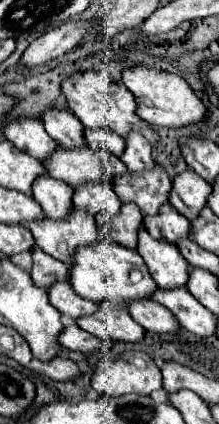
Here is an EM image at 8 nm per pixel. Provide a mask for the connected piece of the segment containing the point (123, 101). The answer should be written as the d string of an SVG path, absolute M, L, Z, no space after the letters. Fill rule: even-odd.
M103 72L75 74L63 82L63 94L69 102L71 112L83 122L85 128L109 128L121 138L127 138L127 134L131 132L139 132L151 146L159 144L159 134L153 130L153 126L149 126L145 120L137 116L135 96L123 84L115 84L107 74Z

